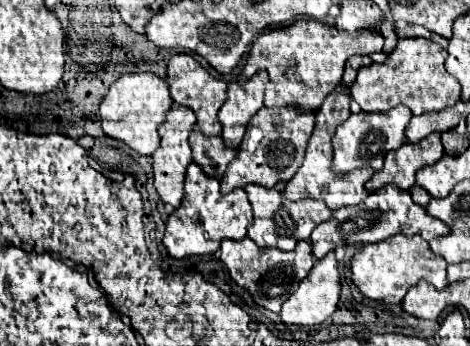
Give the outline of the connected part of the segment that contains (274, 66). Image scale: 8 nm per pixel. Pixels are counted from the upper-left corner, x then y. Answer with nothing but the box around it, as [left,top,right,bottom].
[237,20,383,112]

